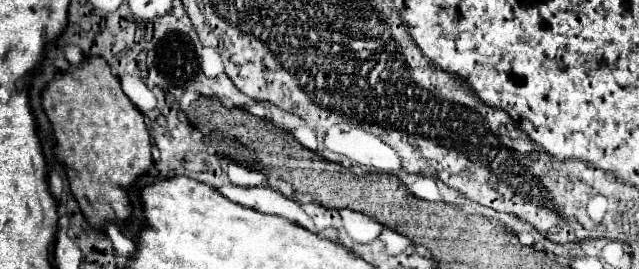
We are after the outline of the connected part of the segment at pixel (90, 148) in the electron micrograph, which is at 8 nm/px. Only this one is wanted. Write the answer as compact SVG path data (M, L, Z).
M88 57L82 65L70 65L62 79L46 87L42 99L58 143L56 155L66 165L72 193L88 223L104 233L106 221L118 227L132 221L130 193L138 177L154 163L152 137L144 115L124 95L108 63L100 57Z

